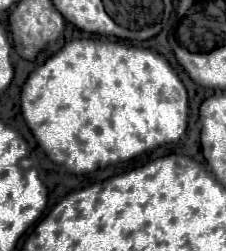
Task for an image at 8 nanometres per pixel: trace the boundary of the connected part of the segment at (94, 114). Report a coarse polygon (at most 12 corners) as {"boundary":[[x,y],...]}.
{"boundary":[[70,40],[22,88],[72,174],[188,128],[188,92],[146,48]]}

